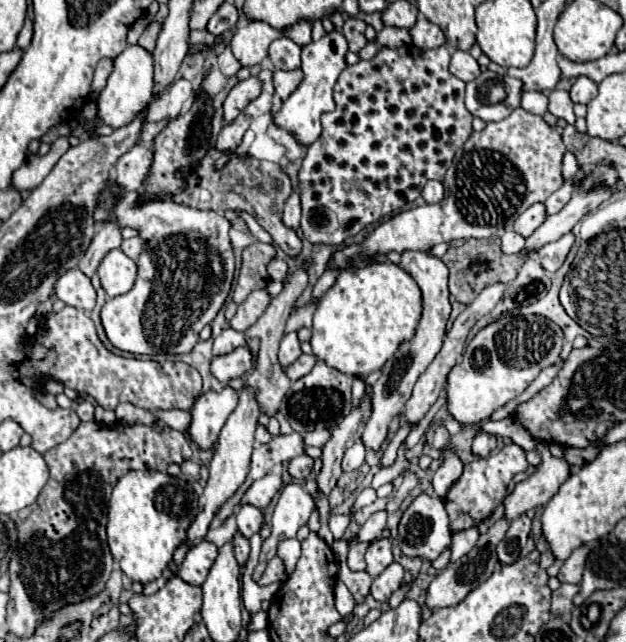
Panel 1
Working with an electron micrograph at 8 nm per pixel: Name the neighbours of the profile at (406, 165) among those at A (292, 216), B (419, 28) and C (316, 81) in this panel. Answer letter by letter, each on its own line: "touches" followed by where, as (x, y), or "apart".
A: touches (300, 207)
B: touches (428, 49)
C: touches (329, 110)

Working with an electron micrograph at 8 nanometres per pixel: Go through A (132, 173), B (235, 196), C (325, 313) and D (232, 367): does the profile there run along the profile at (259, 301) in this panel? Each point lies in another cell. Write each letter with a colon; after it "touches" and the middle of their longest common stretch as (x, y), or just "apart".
A: apart
B: apart
C: apart
D: apart

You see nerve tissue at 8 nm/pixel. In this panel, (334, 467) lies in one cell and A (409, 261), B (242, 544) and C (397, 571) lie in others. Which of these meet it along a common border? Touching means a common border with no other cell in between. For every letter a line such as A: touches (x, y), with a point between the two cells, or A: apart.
A: touches (371, 412)
B: apart
C: apart

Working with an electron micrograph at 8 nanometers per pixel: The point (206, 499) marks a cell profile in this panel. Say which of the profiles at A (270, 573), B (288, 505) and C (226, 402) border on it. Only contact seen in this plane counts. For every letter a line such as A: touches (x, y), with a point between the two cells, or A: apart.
A: apart
B: apart
C: touches (226, 418)

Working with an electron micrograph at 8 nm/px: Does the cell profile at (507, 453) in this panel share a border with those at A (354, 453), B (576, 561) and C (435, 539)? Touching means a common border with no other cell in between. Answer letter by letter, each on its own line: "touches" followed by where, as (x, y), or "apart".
A: apart
B: apart
C: touches (447, 515)

